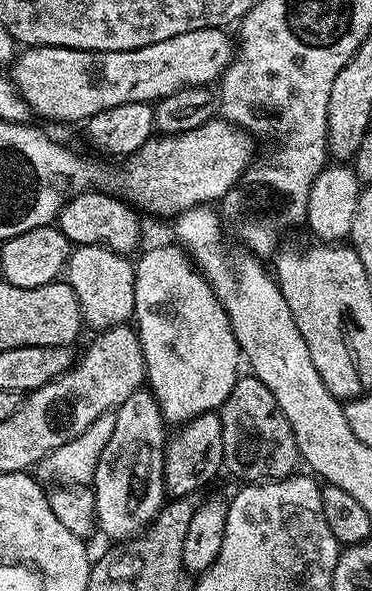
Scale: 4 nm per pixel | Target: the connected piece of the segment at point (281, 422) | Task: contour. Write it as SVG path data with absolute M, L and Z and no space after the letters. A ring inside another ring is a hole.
M245 373L238 378L231 393L225 398L225 404L219 408L219 414L223 425L223 457L225 458L223 467L235 478L242 479L240 481L242 484L288 479L298 470L299 452L291 425L287 421L283 409L279 409L271 389L267 389L267 385L263 385L263 381L259 381L256 375Z

